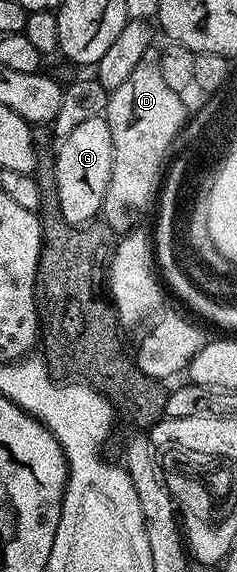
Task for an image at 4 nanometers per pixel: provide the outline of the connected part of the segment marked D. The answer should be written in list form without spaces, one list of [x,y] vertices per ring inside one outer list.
[[[151,50],[140,58],[136,70],[110,92],[105,117],[112,130],[112,178],[104,194],[100,213],[114,234],[125,234],[150,207],[155,207],[163,185],[164,169],[171,159],[170,147],[178,140],[188,121],[183,93],[171,90],[160,78],[158,52]]]

